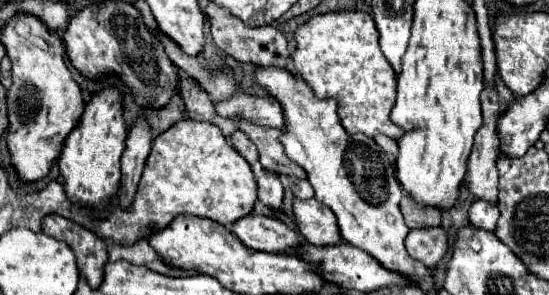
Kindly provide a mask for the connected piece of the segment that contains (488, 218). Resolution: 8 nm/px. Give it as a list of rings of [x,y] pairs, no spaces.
[[[474,202],[470,206],[468,220],[470,220],[472,228],[480,228],[480,230],[492,232],[496,228],[498,208],[496,206],[488,206],[488,202]]]

